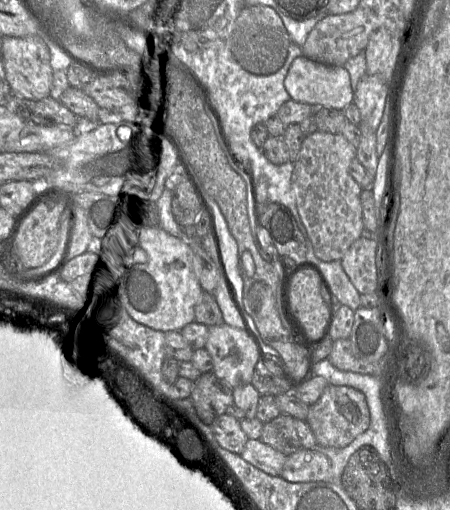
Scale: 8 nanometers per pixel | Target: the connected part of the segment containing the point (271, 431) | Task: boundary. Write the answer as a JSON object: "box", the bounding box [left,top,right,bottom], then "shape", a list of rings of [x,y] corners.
{"box":[259,413,302,456],"shape":[[[284,413],[264,423],[259,439],[287,456],[302,448],[295,418]]]}

